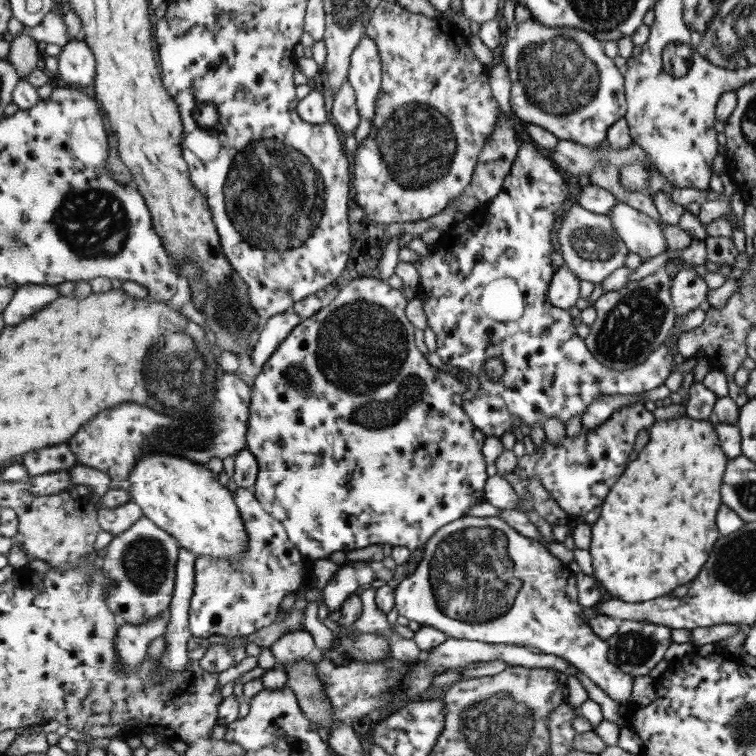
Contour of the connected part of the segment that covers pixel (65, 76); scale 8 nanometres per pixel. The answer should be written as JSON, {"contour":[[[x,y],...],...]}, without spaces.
{"contour":[[[80,38],[66,44],[57,59],[57,73],[69,85],[87,87],[94,82],[97,70],[96,56],[85,40]]]}

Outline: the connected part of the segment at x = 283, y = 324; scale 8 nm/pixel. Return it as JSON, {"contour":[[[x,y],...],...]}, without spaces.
{"contour":[[[292,310],[277,314],[263,322],[264,327],[251,353],[253,365],[260,370],[267,364],[271,355],[277,351],[279,345],[287,340],[299,324],[302,324],[299,314],[295,314]]]}

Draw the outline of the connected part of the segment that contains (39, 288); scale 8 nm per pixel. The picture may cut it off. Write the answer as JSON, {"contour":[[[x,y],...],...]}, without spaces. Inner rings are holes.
{"contour":[[[25,285],[18,288],[13,301],[2,314],[5,328],[17,327],[19,324],[25,323],[27,319],[61,297],[61,292],[57,290],[56,285]]]}

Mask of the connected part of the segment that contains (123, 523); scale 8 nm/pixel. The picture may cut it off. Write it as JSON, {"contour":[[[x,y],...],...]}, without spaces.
{"contour":[[[135,501],[118,506],[105,507],[97,509],[97,515],[101,526],[112,535],[129,530],[143,515],[143,509]]]}

